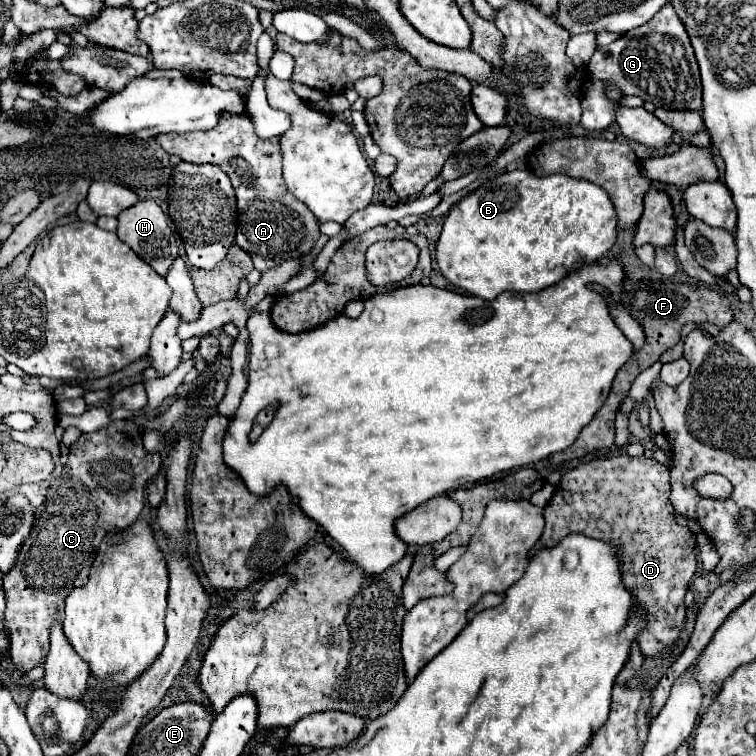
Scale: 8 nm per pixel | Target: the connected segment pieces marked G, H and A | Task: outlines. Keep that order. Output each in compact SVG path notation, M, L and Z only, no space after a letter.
M667 3L651 21L621 35L607 47L599 47L589 65L589 73L603 83L611 83L623 95L637 95L663 109L701 111L701 77L689 35Z
M143 199L143 201L137 201L137 205L131 205L129 209L125 209L125 213L119 213L117 219L119 219L119 225L117 225L119 239L123 243L127 243L159 275L165 277L165 273L169 271L171 263L177 257L177 241L175 241L175 235L167 223L163 209L153 199Z
M225 113L217 129L183 135L167 133L157 137L157 141L169 155L179 155L191 163L211 163L227 173L237 197L235 243L251 255L257 271L263 273L291 257L307 255L321 237L317 217L289 193L281 177L279 137L257 137L249 115Z

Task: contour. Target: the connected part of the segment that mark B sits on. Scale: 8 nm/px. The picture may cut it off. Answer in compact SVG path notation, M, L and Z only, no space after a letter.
M517 169L485 181L451 209L437 241L437 265L449 283L469 295L491 301L503 291L537 293L551 287L583 267L585 261L595 263L603 259L615 239L617 215L609 195L601 187L567 175L537 177L527 169Z

